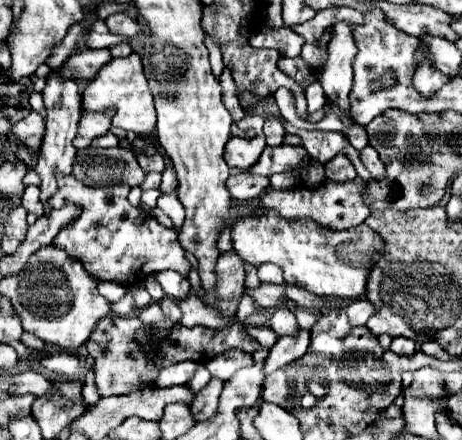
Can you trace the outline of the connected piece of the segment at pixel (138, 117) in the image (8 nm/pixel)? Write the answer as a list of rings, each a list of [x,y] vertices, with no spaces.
[[[131,53],[129,57],[123,59],[111,59],[111,63],[107,63],[99,75],[87,83],[85,91],[83,91],[83,103],[81,103],[83,111],[107,111],[107,109],[115,109],[113,115],[113,127],[125,129],[125,131],[133,131],[135,135],[151,135],[151,131],[155,129],[155,107],[153,107],[153,95],[147,87],[147,79],[143,75],[143,65],[141,65],[141,57]]]

